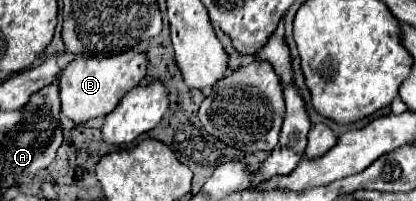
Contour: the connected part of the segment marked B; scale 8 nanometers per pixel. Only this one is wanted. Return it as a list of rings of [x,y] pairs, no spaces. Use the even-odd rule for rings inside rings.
[[[129,51],[115,57],[75,57],[69,67],[61,73],[59,87],[61,87],[61,111],[67,119],[81,125],[89,119],[103,117],[113,111],[113,107],[119,103],[119,97],[125,95],[125,91],[137,87],[141,79],[145,77],[145,65],[147,59],[143,53]]]

